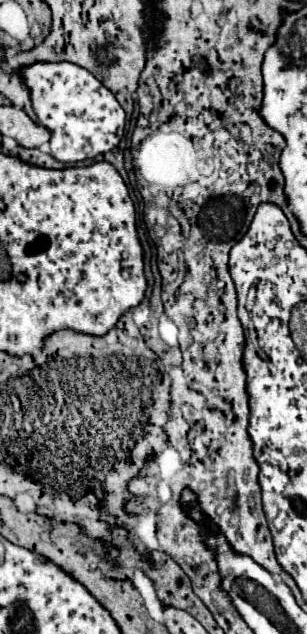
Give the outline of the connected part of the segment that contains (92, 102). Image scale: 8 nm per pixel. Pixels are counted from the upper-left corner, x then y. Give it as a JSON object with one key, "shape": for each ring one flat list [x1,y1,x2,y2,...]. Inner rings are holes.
{"shape":[[46,62,24,68,22,78,32,90,32,106,38,122,50,130,52,156,60,162,82,162,114,150,126,126,126,116,114,94,88,70,72,62]]}

